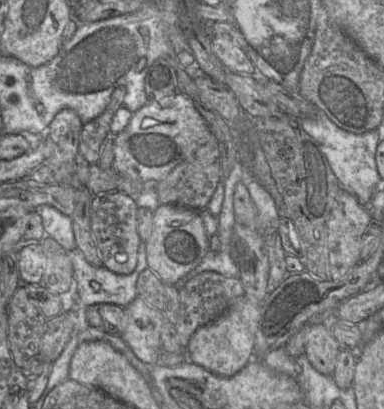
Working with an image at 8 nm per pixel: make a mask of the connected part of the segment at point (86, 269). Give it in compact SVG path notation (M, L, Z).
M140 242L135 270L129 275L116 274L106 267L95 267L87 262L82 251L76 247L69 252L73 265L73 282L76 285L77 295L82 307L98 303L108 303L125 308L137 295L137 278L139 274L148 268L145 243Z

